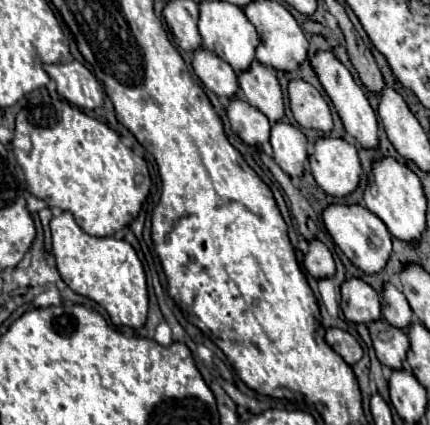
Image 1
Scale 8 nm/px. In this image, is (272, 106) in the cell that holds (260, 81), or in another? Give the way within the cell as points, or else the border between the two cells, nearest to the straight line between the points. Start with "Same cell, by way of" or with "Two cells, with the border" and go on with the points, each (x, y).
Same cell, by way of (267, 94)

